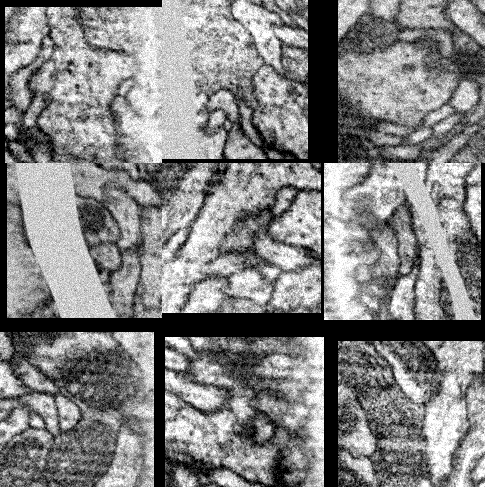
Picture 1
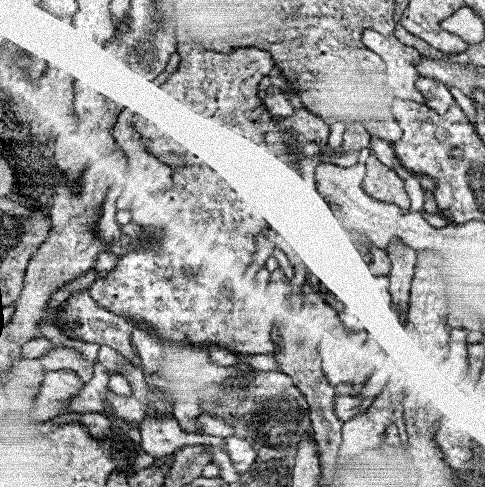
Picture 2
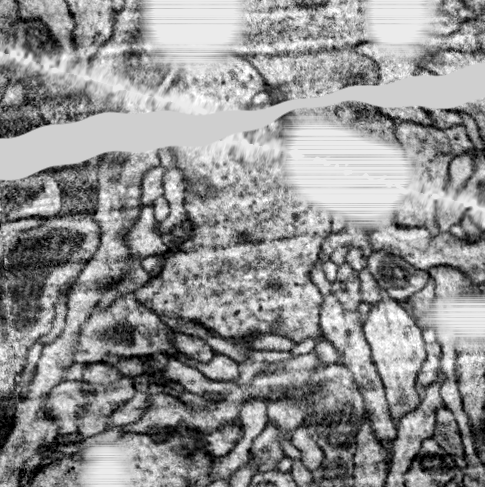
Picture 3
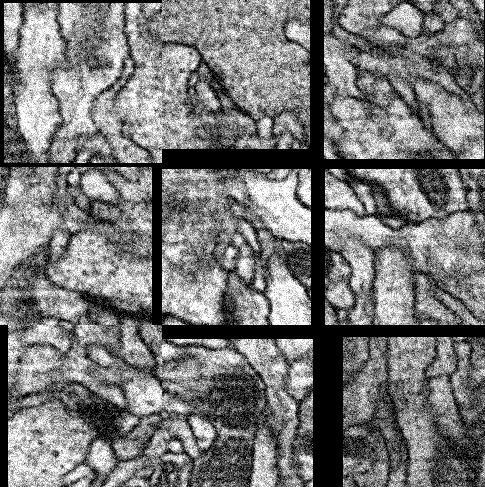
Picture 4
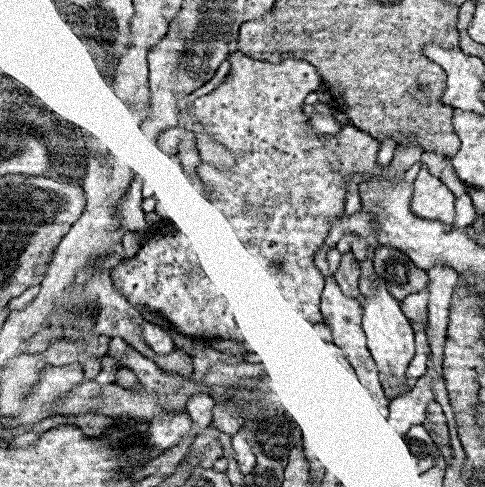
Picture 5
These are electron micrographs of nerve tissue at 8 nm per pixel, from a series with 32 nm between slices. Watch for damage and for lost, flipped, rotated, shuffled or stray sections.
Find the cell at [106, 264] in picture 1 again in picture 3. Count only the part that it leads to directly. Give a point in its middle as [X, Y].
[422, 302]

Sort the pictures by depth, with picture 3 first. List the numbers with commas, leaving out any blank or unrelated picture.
3, 5, 2, 4, 1

